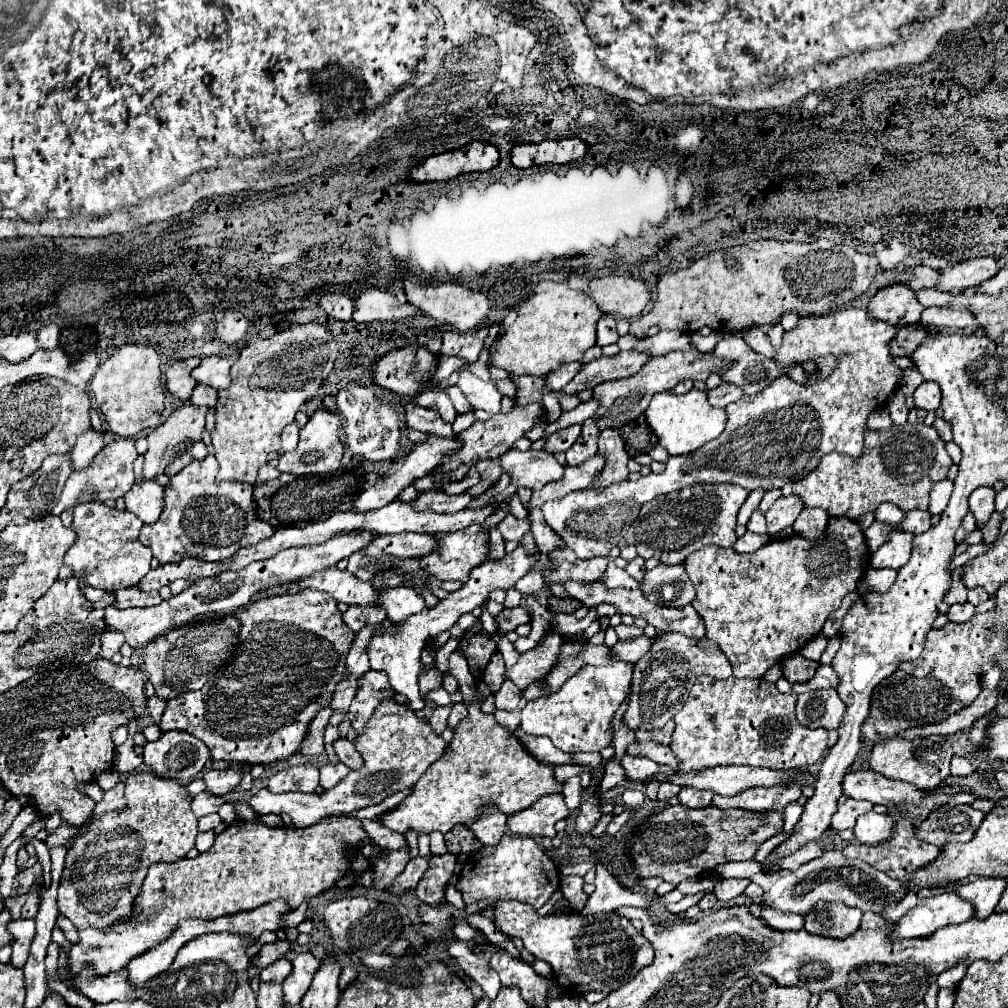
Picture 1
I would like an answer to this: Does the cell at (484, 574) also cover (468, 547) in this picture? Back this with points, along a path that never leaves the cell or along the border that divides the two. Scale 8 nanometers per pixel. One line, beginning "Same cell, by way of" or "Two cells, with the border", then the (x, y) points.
Two cells, with the border (462, 584), (468, 581), (468, 576), (470, 576), (472, 570), (475, 570), (475, 567), (485, 563), (488, 559)

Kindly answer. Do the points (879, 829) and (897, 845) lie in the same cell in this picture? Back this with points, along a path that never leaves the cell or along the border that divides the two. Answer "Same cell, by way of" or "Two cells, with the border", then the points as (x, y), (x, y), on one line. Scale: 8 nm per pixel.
Two cells, with the border (855, 841), (865, 845), (878, 845), (890, 839), (896, 826), (895, 815)

